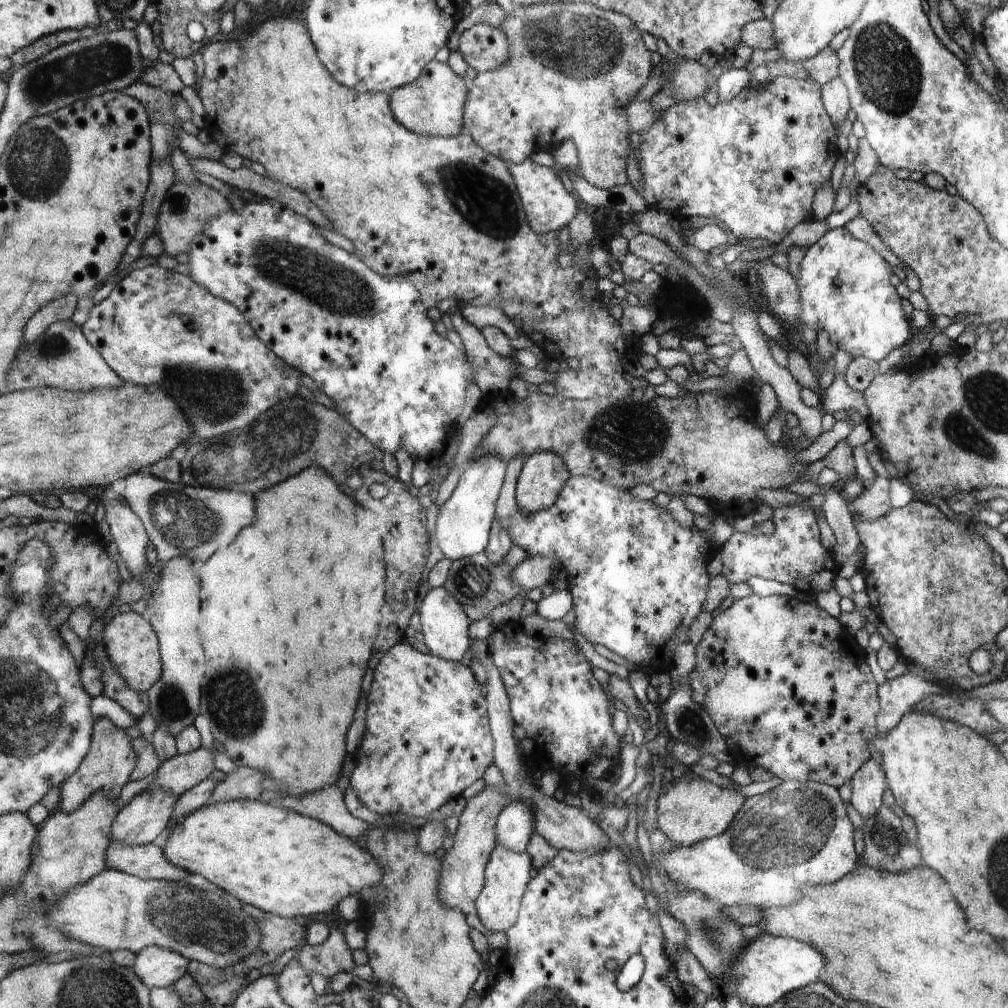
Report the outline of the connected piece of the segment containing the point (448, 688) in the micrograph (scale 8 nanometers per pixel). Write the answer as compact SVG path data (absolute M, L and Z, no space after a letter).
M413 642L396 644L376 666L368 694L366 726L360 744L362 752L358 752L358 762L349 782L359 801L385 819L398 816L429 819L432 812L450 799L466 795L466 788L482 779L494 760L495 740L488 728L487 702L470 667L430 653L423 654L414 648Z

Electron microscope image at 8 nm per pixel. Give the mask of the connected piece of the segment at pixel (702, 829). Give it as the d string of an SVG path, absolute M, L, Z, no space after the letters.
M680 777L680 782L662 787L657 800L658 828L665 832L673 844L687 847L702 839L720 836L745 804L746 797L732 787L721 787L705 779Z

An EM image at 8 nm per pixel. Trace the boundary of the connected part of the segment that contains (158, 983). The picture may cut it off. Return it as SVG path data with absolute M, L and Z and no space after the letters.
M154 945L137 954L134 970L150 988L168 988L189 973L191 963L179 952Z

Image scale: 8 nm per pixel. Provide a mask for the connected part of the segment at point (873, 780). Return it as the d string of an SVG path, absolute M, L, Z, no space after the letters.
M870 758L853 776L851 787L850 804L865 819L873 815L883 805L882 794L888 787L882 765L876 759Z

